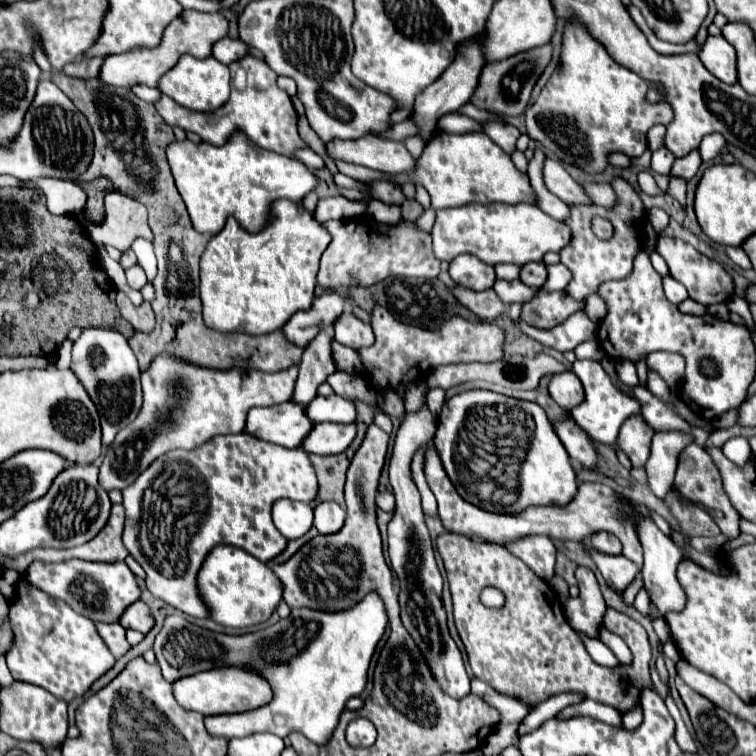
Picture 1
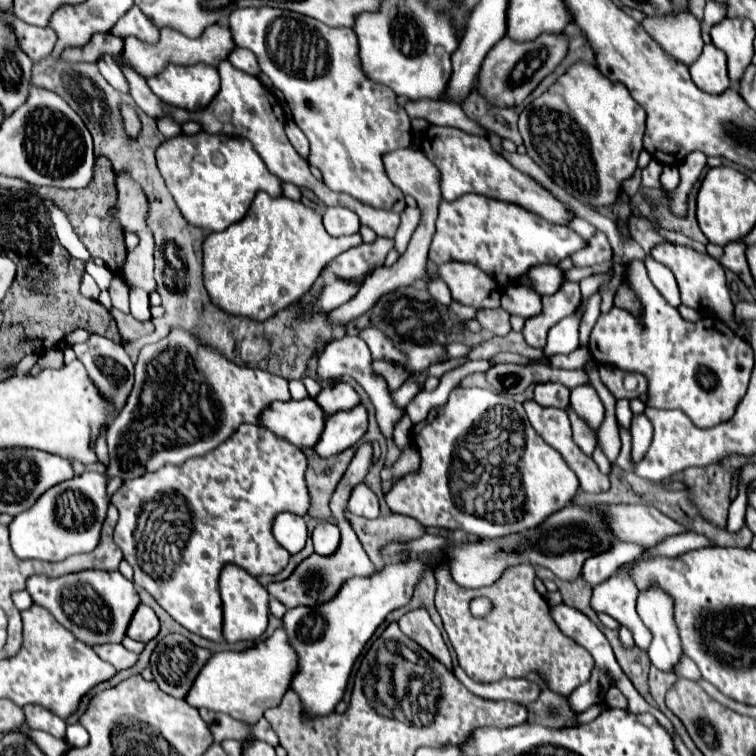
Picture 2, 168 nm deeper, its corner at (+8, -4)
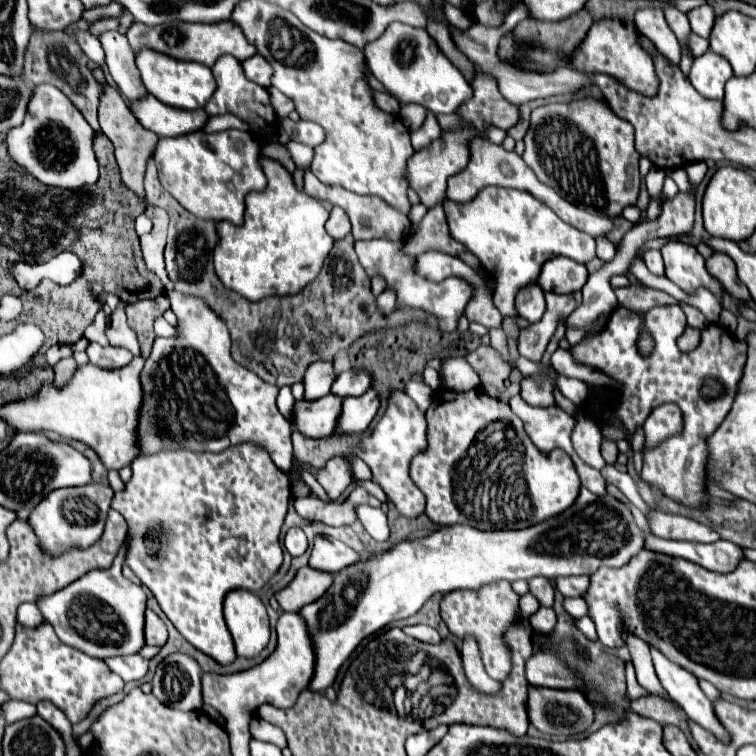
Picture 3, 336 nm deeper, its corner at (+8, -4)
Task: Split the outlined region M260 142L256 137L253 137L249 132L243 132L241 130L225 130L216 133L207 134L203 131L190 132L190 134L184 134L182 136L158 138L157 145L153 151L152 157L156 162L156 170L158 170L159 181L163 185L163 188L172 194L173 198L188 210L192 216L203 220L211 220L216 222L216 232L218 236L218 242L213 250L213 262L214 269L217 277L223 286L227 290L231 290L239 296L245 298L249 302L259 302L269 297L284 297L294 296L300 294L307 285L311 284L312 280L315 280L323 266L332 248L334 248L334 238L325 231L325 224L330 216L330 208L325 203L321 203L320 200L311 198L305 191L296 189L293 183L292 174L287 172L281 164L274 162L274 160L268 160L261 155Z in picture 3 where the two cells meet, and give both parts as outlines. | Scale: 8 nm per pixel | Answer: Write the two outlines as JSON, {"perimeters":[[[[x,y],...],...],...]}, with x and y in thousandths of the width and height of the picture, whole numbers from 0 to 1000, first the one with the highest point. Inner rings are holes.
{"perimeters":[[[[300,171],[279,177],[262,173],[209,183],[201,208],[216,249],[254,286],[320,299],[327,255],[348,253],[353,246],[353,234],[344,221],[344,198],[344,188],[329,175]]],[[[344,208],[344,221],[353,234],[353,246],[348,253],[327,255],[320,299],[303,292],[286,294],[288,320],[282,331],[283,356],[295,378],[336,401],[356,393],[397,389],[425,360],[443,320],[442,315],[430,306],[430,296],[437,286],[435,272],[411,262],[402,251],[393,251],[386,230],[368,214]]]]}

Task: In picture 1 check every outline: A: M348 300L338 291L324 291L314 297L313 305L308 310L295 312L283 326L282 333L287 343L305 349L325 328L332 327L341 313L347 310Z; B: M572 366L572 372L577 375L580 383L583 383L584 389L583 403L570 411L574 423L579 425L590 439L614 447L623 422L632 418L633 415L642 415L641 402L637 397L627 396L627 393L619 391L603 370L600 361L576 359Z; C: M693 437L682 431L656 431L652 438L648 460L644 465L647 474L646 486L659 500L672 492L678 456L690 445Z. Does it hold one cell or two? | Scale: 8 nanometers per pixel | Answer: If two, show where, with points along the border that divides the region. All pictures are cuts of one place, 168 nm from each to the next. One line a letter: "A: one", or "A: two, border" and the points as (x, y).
A: one
B: one
C: one

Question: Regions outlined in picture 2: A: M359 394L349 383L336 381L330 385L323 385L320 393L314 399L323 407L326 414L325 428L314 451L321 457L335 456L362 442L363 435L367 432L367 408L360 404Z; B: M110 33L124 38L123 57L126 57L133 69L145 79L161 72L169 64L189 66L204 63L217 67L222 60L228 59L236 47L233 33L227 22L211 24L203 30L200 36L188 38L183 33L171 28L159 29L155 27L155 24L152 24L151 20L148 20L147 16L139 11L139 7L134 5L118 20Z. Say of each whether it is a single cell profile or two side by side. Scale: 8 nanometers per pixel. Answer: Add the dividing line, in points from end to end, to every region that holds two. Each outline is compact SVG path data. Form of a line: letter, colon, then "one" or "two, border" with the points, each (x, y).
A: two, border (359, 403), (342, 410), (326, 415)
B: two, border (160, 29), (158, 37), (153, 42), (144, 41), (134, 35), (128, 35), (124, 39)

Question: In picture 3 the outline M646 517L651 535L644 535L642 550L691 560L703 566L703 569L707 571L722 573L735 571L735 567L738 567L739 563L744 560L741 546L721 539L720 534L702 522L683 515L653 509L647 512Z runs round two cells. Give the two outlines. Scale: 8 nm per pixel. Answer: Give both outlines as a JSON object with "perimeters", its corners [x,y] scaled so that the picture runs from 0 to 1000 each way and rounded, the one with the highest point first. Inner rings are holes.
{"perimeters":[[[[860,673],[854,684],[861,708],[872,712],[915,718],[942,718],[954,713],[952,706],[934,693],[903,681]]],[[[852,708],[849,728],[914,741],[935,755],[955,758],[972,755],[984,741],[981,724],[956,713],[942,718],[915,718]]]]}

